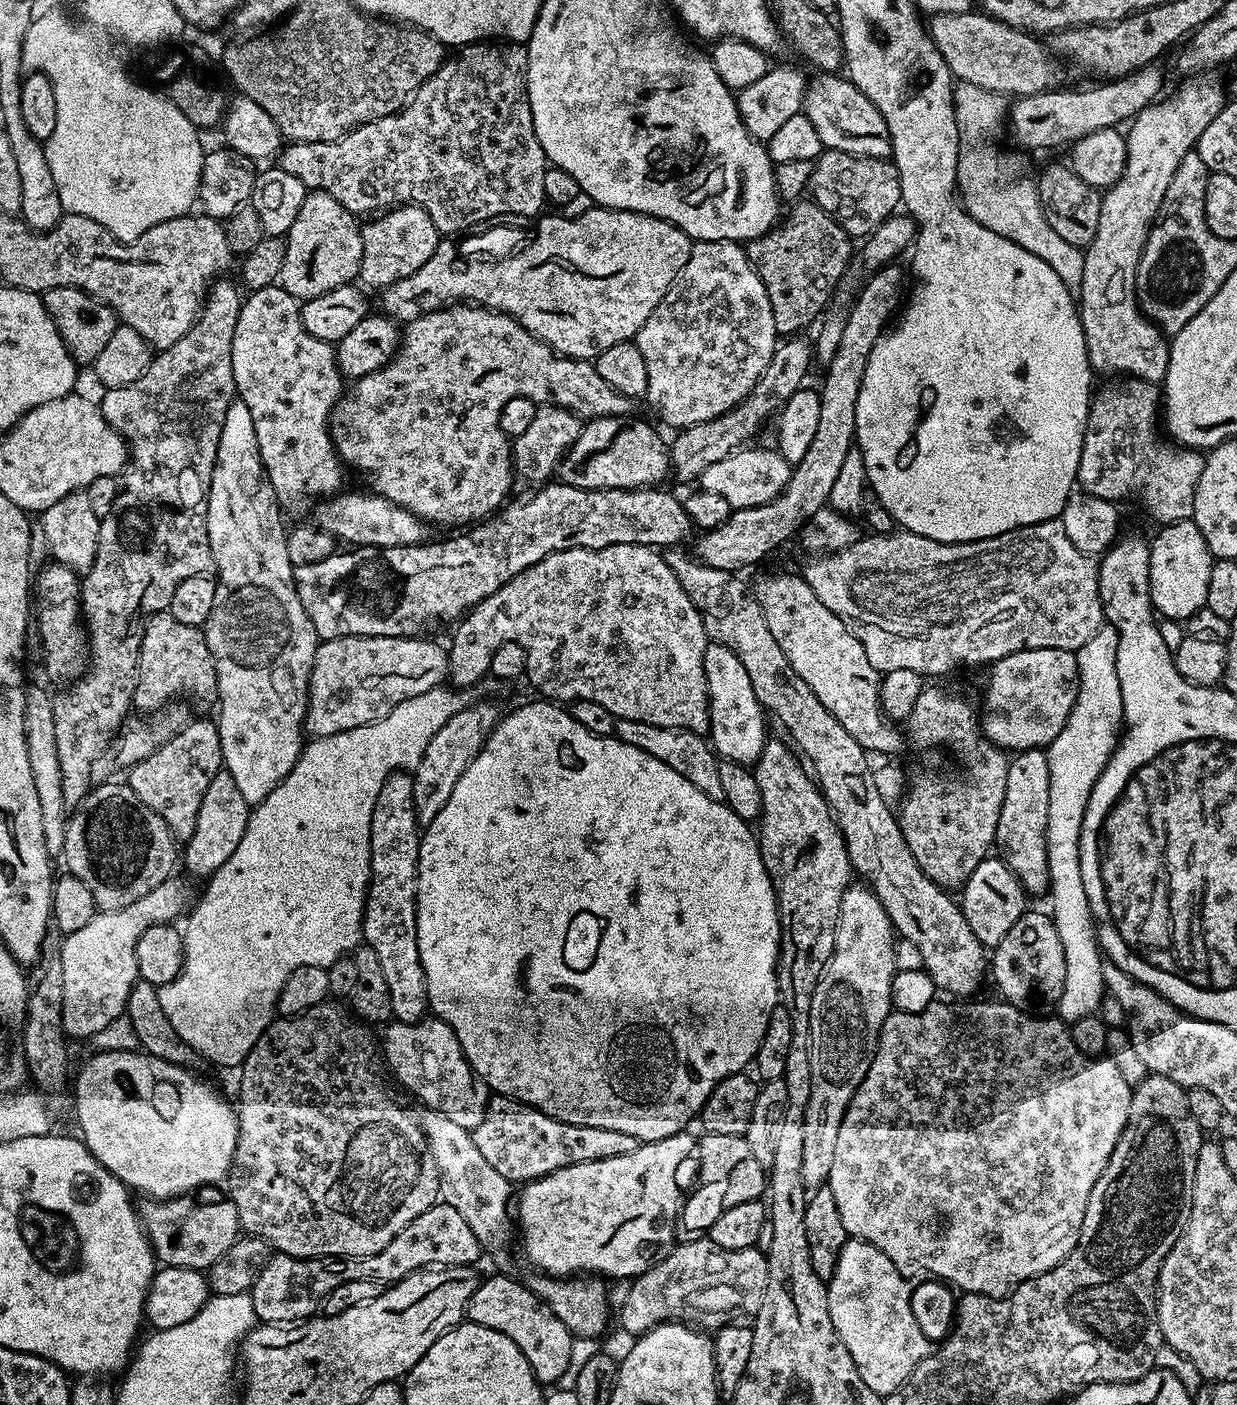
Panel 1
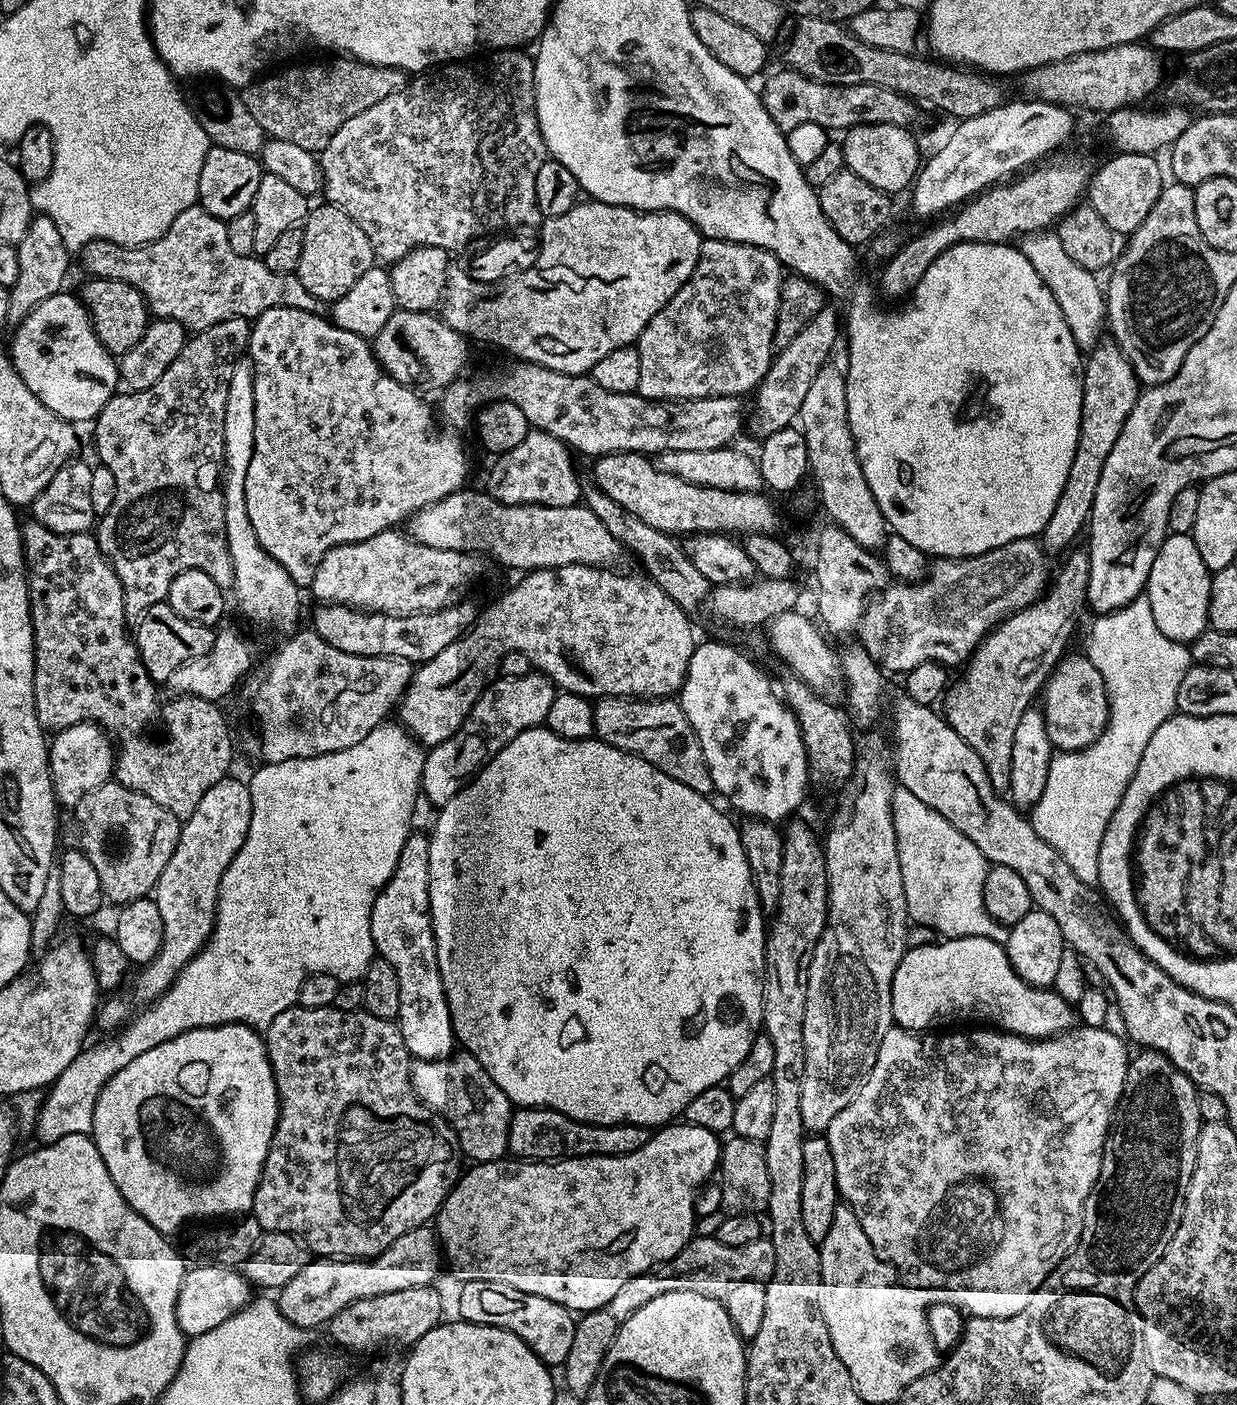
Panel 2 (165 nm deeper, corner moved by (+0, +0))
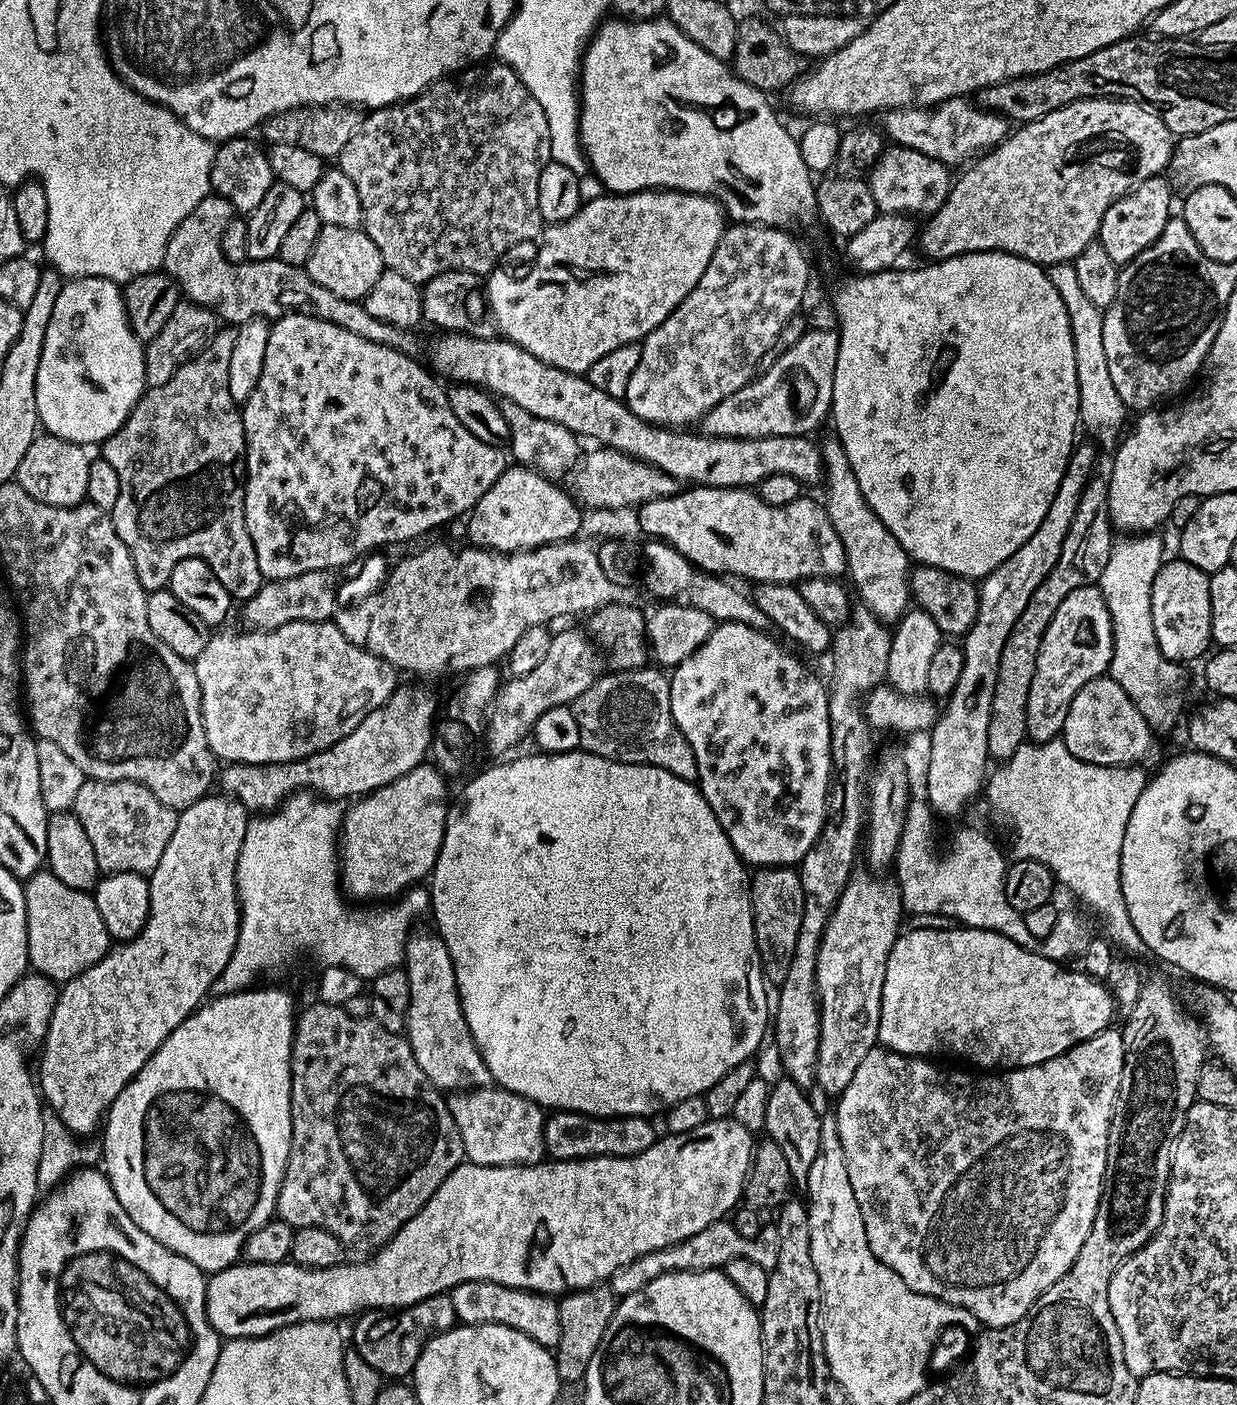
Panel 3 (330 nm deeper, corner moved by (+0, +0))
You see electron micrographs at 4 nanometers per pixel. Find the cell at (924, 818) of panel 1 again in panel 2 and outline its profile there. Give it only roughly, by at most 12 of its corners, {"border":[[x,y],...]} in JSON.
{"border":[[1069,551],[1030,606],[981,640],[942,715],[1001,794],[1014,730],[1086,612]]}

